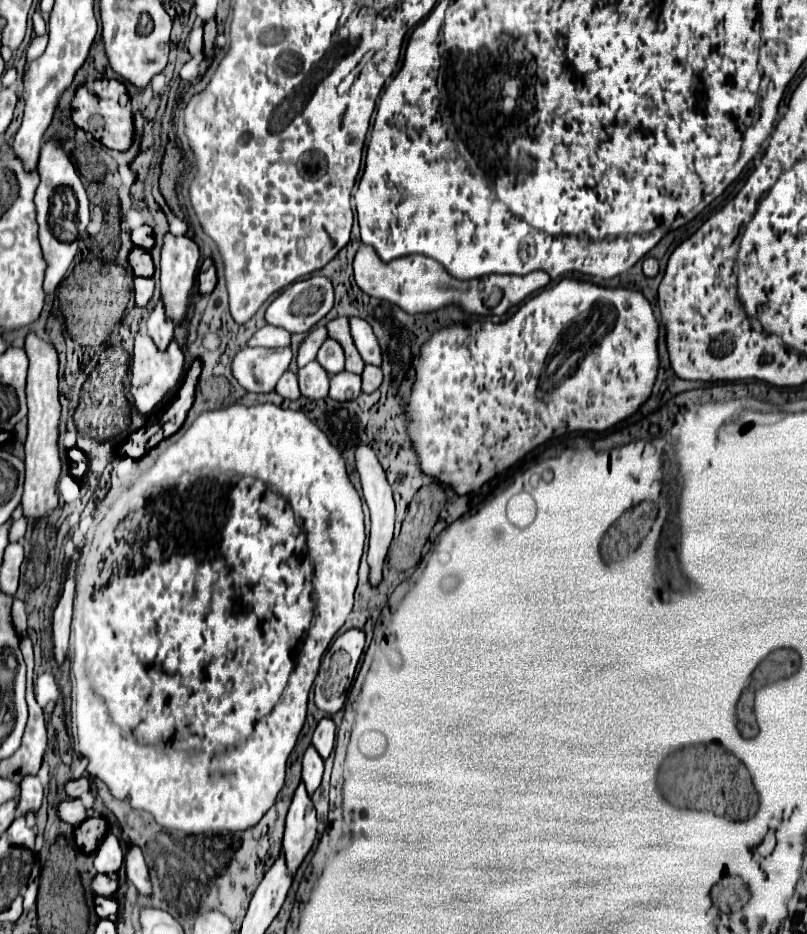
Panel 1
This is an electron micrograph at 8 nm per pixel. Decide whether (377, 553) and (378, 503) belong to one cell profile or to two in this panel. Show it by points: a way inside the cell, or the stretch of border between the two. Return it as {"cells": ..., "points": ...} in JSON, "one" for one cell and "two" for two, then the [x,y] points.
{"cells":"one","points":[[377,528]]}

